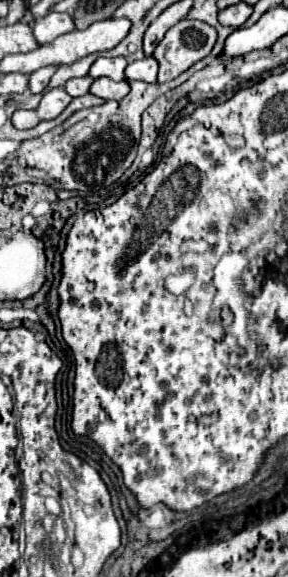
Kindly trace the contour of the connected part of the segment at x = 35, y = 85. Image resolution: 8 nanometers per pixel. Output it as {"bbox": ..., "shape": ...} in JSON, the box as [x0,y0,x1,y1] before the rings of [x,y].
{"bbox":[29,67,57,93],"shape":[[[41,67],[39,71],[31,73],[31,81],[29,81],[29,91],[31,93],[43,93],[47,89],[49,79],[53,77],[53,73],[57,71],[57,67]]]}

